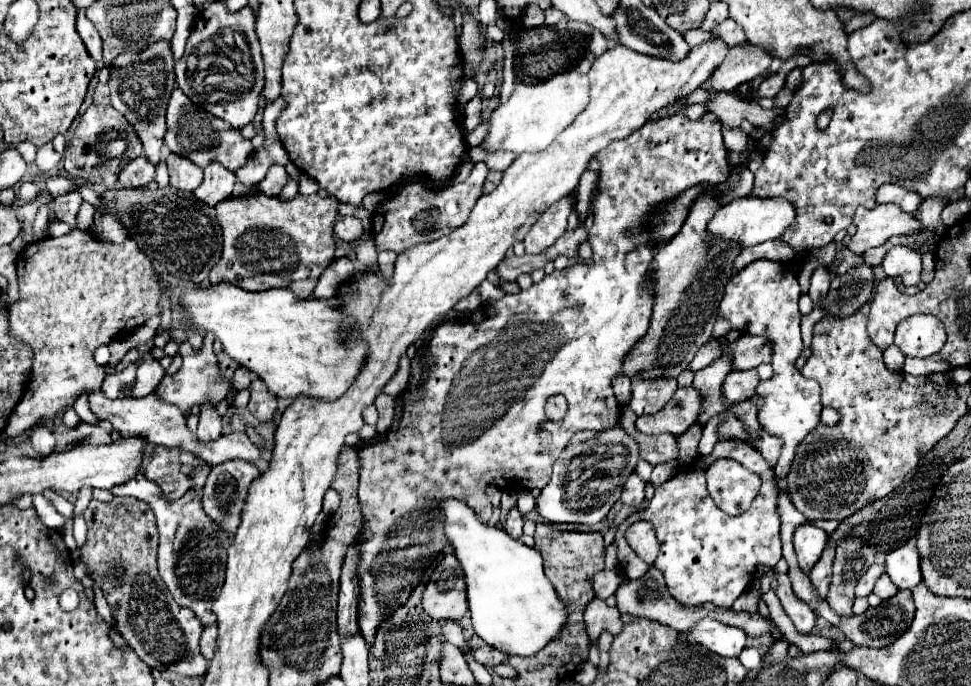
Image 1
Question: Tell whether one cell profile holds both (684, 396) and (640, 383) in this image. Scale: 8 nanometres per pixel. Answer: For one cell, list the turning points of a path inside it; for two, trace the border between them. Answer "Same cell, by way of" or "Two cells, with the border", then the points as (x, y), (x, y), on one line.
Two cells, with the border (638, 416), (646, 414), (655, 414), (657, 413), (657, 411), (660, 411), (673, 398), (673, 395), (675, 394), (675, 391), (678, 389), (678, 387)

